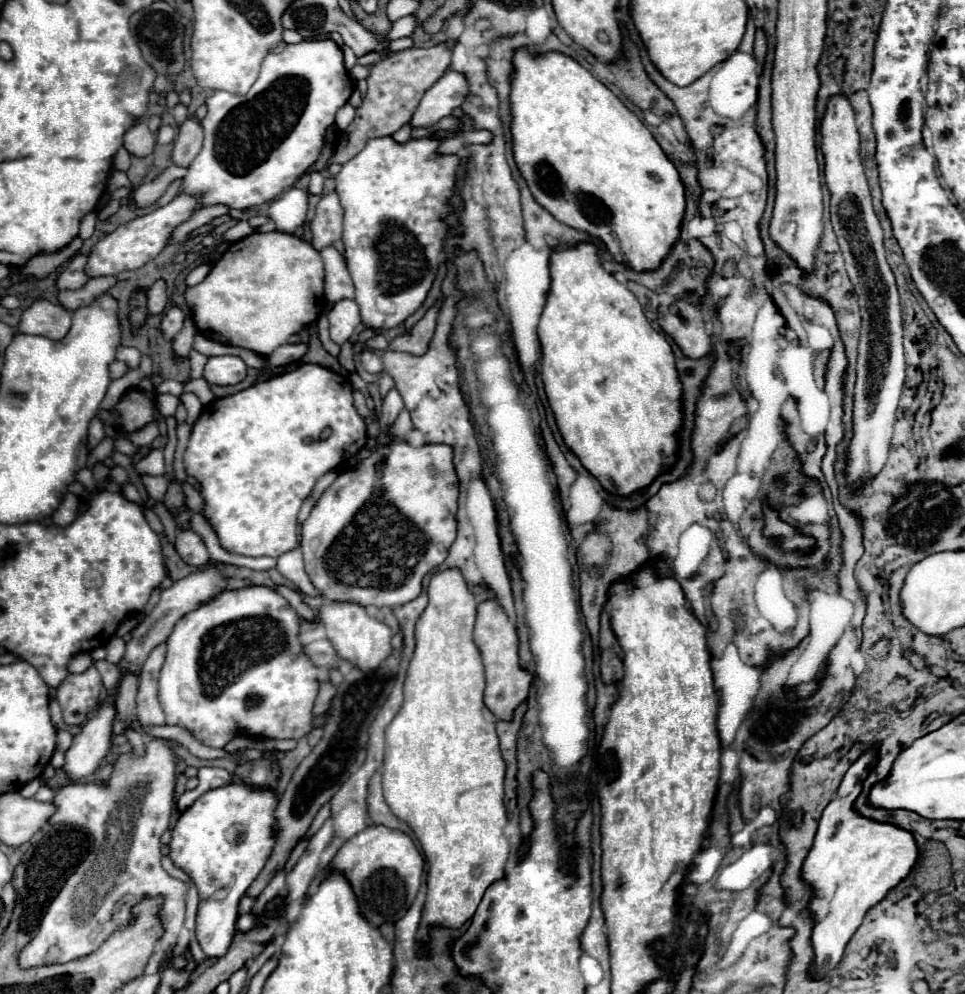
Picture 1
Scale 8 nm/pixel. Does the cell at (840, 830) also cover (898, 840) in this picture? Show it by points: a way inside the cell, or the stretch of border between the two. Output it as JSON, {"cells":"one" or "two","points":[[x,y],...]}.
{"cells":"one","points":[[842,832]]}

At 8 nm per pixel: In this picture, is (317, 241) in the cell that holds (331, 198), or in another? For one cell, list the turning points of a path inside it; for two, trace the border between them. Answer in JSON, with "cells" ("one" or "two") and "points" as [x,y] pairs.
{"cells":"one","points":[[319,211]]}

